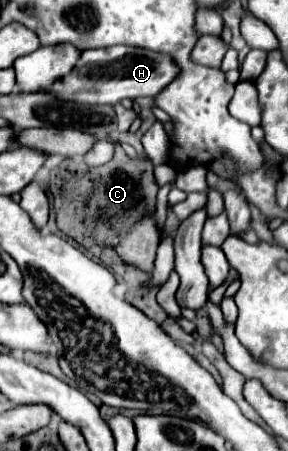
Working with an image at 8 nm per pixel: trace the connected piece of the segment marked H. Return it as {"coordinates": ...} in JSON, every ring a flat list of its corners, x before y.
{"coordinates":[[114,45,106,49,88,49,78,57,78,65,62,77,60,81,50,83,44,93,54,93,54,97,62,97,62,101,78,101,80,105,116,105,122,99,138,99,138,97,154,97,162,87,166,87,178,75,176,63,156,51]]}

